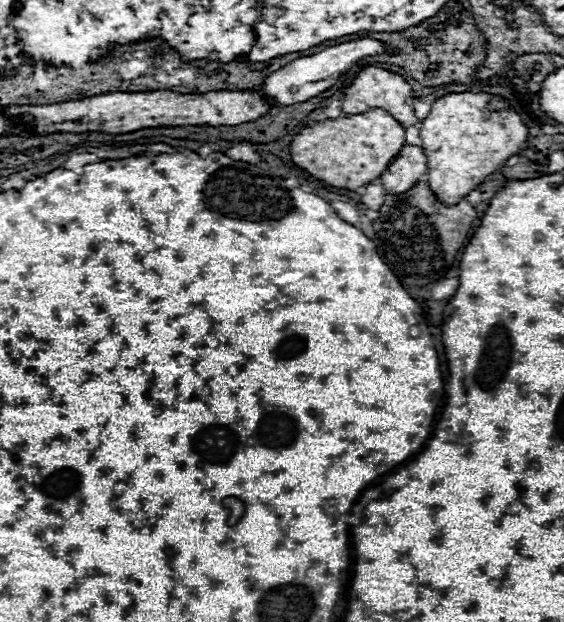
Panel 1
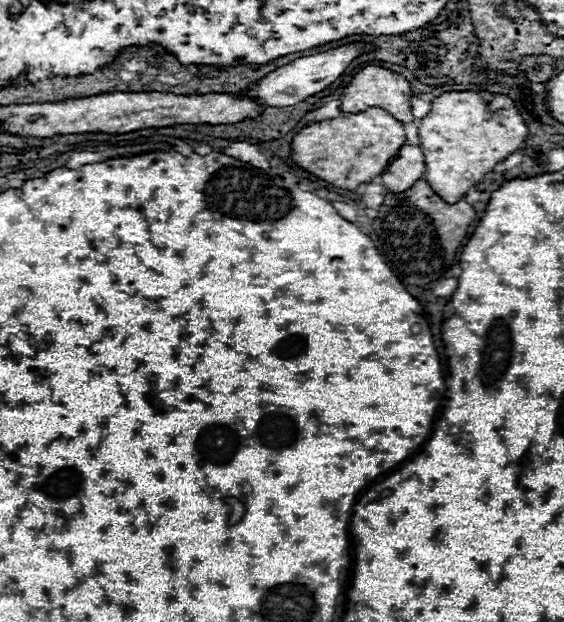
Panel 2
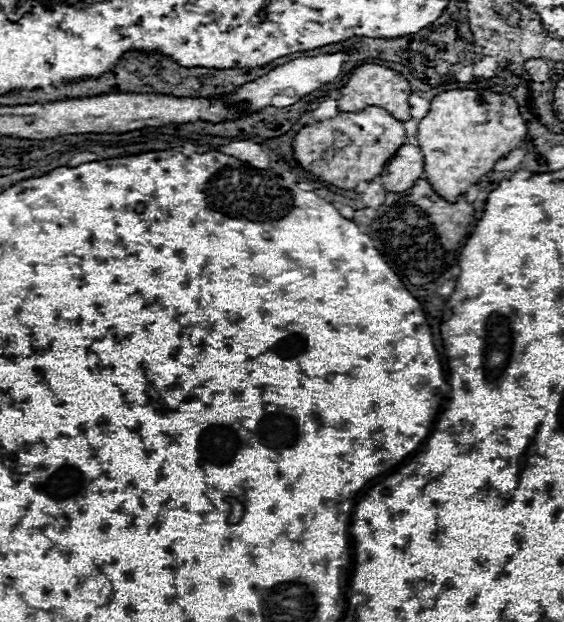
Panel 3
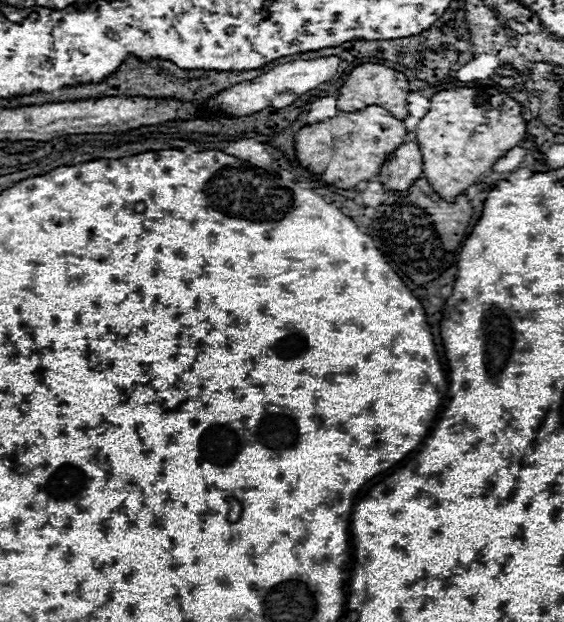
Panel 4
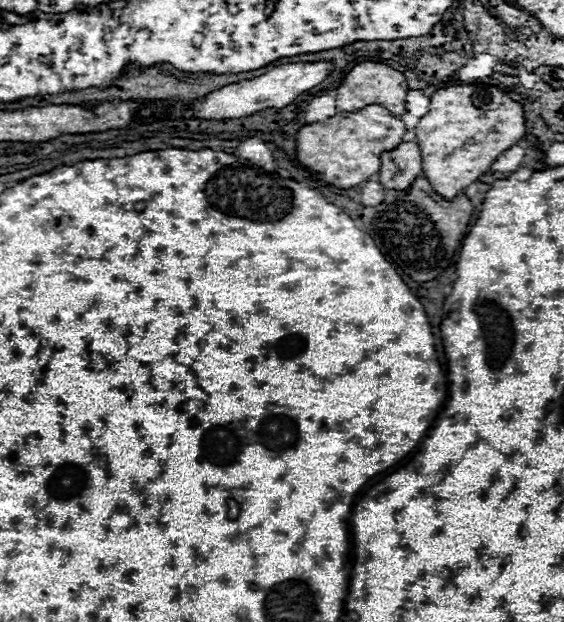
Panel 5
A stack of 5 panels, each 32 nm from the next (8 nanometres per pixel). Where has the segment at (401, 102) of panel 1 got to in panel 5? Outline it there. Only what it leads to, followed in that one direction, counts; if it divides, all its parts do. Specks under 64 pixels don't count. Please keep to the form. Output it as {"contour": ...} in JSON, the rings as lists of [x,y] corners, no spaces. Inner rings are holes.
{"contour":[[[362,62],[356,64],[342,80],[342,84],[336,90],[336,108],[338,112],[356,112],[368,104],[382,104],[386,106],[394,116],[404,114],[404,104],[406,104],[406,92],[408,92],[408,82],[402,72],[380,64],[380,62]]]}

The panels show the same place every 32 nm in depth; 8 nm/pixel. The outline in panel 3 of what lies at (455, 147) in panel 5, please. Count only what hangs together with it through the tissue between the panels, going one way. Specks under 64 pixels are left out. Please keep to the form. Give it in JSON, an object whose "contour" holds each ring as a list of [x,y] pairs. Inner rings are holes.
{"contour":[[[448,90],[432,98],[430,112],[418,124],[418,146],[424,154],[424,176],[438,196],[456,202],[510,150],[526,138],[526,122],[508,94],[492,90]]]}

